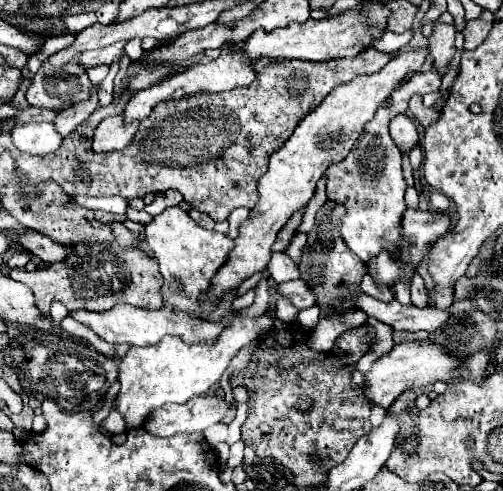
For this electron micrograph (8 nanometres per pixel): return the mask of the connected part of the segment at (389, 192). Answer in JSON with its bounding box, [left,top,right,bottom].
[328,99,406,263]

